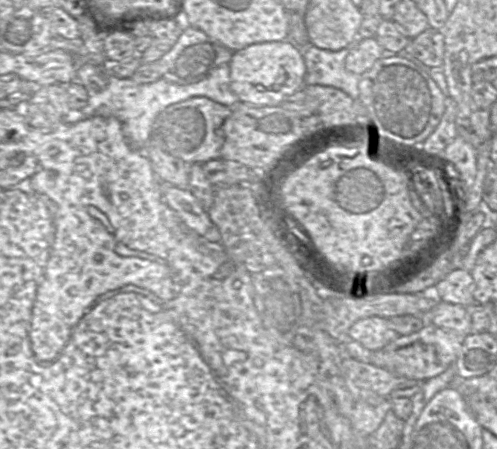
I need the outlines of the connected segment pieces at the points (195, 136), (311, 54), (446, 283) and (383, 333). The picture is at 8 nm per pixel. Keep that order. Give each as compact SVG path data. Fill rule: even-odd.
M193 97L173 104L156 118L151 131L151 143L188 164L203 164L221 158L224 144L224 122L232 109L207 97Z
M355 37L346 47L338 51L320 49L316 46L308 45L300 47L302 49L303 59L306 64L306 73L304 76L304 85L323 85L340 89L347 93L353 100L359 100L359 82L361 74L353 73L345 68L345 59L359 41L363 38Z
M455 269L436 284L437 294L446 303L469 306L475 303L473 278L464 269Z
M378 316L358 320L348 330L349 339L359 342L370 351L383 349L398 336L390 319Z

